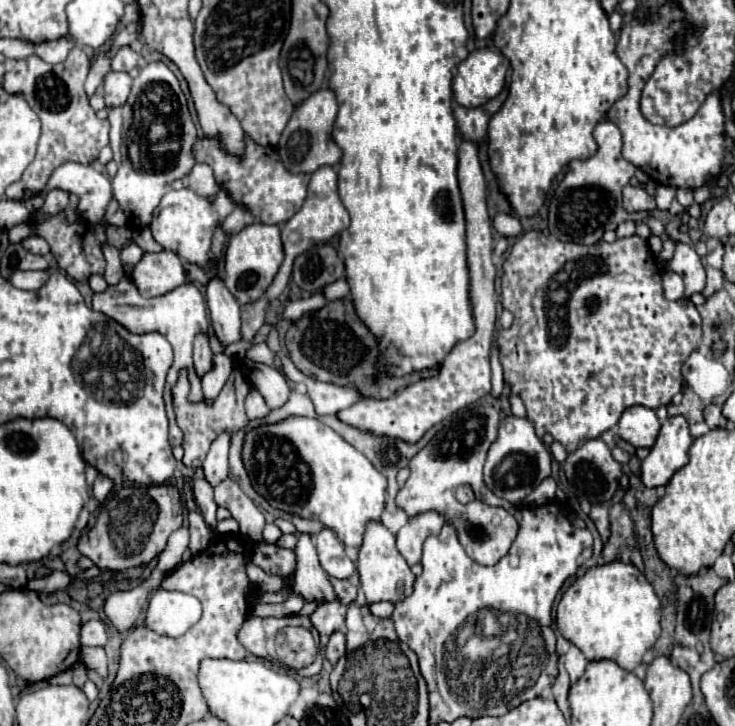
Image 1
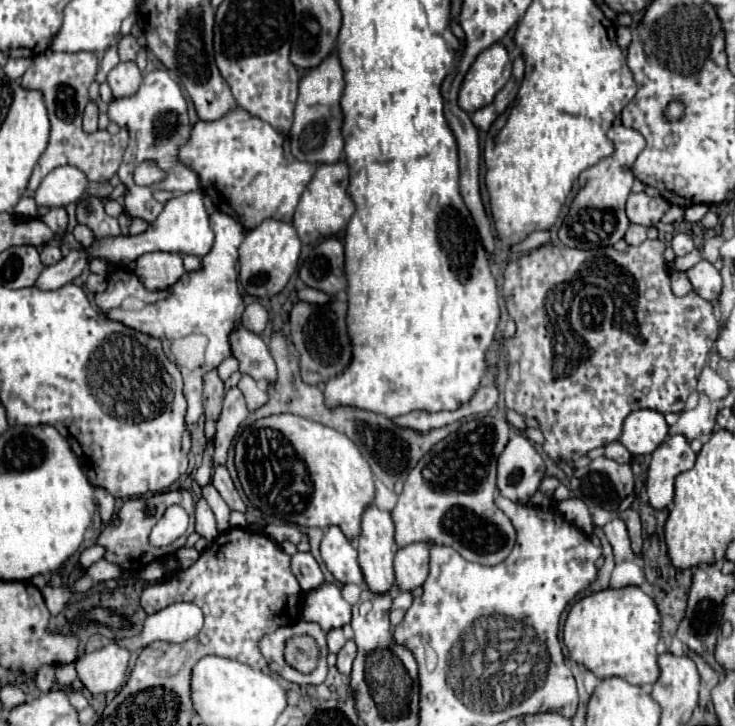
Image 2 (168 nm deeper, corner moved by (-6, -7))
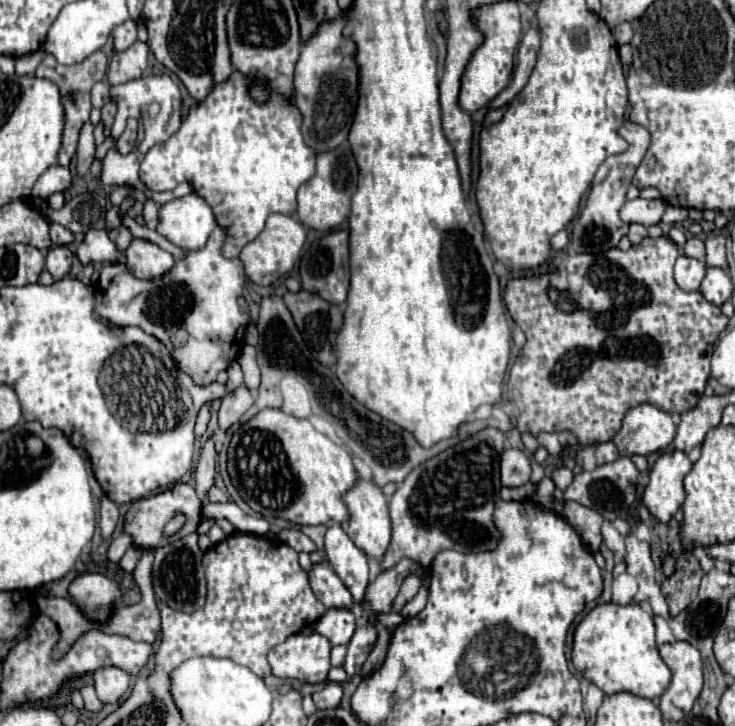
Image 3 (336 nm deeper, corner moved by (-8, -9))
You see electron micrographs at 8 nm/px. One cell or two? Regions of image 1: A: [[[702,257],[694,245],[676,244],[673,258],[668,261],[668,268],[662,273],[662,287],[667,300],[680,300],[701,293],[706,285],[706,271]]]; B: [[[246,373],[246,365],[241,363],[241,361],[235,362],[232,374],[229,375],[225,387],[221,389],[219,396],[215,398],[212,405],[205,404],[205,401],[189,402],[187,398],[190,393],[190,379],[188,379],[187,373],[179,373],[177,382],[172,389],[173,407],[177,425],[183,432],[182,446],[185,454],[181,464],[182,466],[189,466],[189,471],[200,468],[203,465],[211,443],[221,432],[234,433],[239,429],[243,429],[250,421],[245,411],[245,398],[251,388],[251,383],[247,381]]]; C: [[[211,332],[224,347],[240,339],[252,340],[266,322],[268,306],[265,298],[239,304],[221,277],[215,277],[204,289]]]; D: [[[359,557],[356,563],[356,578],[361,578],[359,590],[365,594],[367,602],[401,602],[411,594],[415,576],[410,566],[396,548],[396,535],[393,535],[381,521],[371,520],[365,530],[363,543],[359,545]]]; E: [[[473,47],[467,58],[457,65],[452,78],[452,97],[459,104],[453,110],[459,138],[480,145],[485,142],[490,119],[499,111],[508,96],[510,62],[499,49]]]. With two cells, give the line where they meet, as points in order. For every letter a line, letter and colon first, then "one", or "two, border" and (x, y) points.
A: two, border (667, 268), (672, 269), (682, 280), (684, 296)
B: one
C: two, border (240, 304), (239, 317), (242, 338)
D: one
E: two, border (507, 86), (486, 102), (475, 107), (459, 105)

